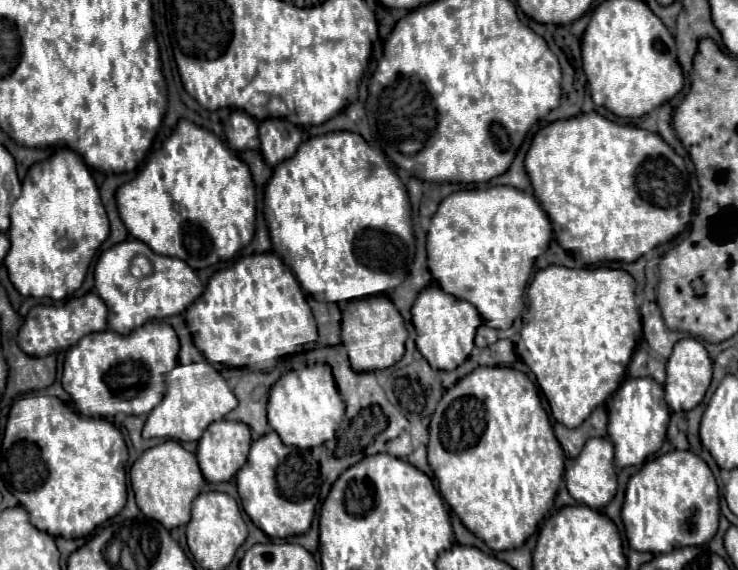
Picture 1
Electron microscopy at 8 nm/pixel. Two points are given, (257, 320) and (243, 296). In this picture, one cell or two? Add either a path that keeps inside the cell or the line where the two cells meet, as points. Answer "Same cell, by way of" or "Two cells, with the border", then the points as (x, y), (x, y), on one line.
Same cell, by way of (244, 316)

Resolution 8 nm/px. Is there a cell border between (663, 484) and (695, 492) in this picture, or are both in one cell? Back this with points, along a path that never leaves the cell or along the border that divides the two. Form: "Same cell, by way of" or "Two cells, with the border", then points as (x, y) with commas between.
Same cell, by way of (694, 495)

